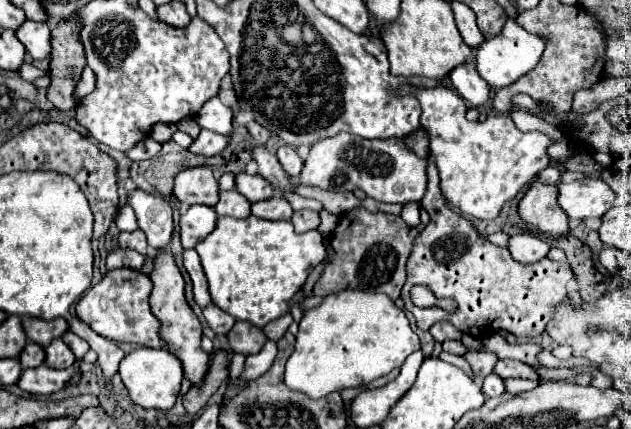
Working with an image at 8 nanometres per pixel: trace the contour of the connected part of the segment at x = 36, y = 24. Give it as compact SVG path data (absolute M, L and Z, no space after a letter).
M24 21L16 29L16 37L24 43L26 51L34 61L46 59L50 55L50 29L42 21Z

